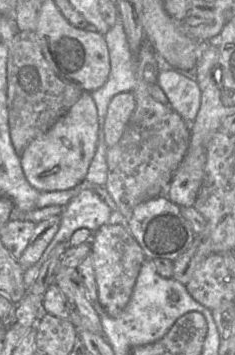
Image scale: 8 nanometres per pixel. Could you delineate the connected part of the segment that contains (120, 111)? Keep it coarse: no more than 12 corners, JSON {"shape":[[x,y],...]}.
{"shape":[[132,92],[115,95],[99,140],[111,148],[135,110]]}

